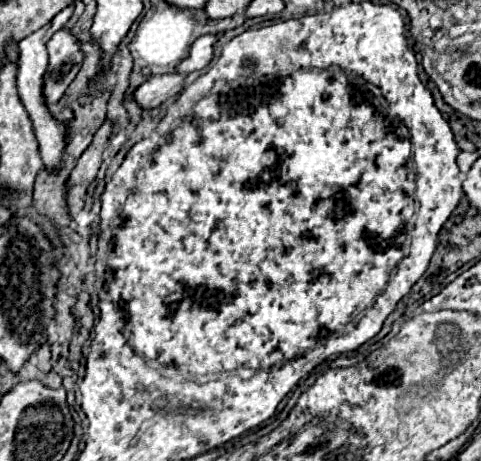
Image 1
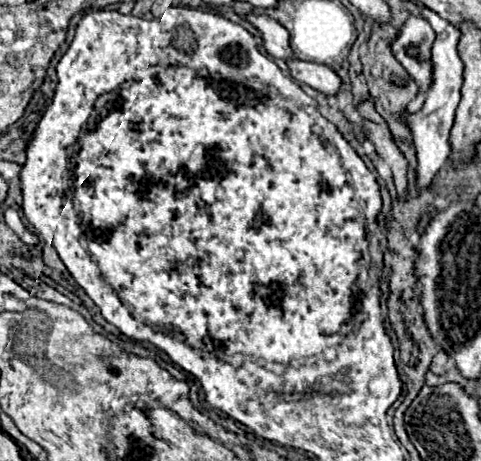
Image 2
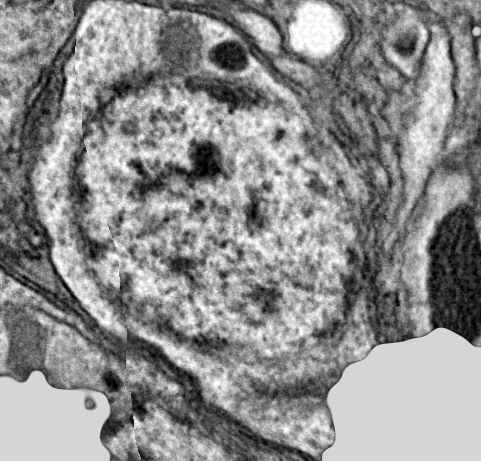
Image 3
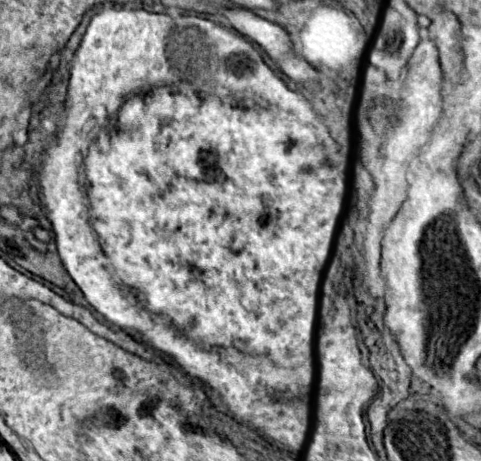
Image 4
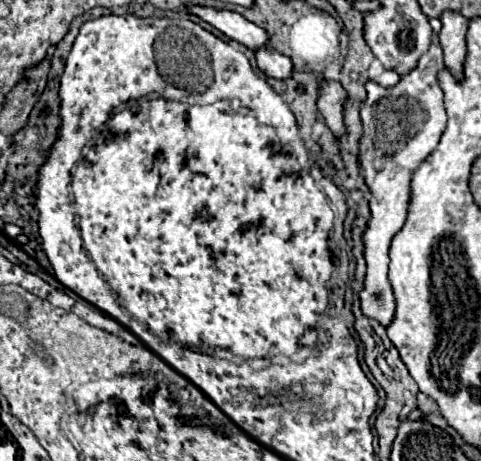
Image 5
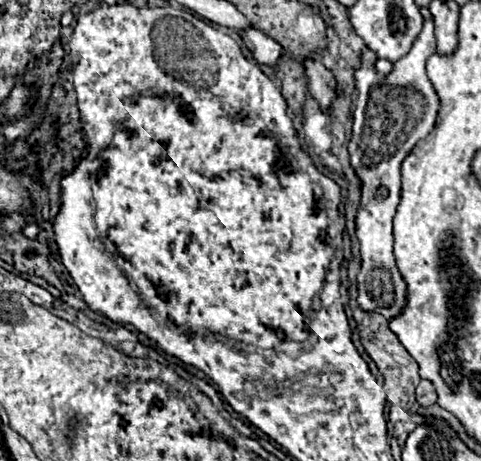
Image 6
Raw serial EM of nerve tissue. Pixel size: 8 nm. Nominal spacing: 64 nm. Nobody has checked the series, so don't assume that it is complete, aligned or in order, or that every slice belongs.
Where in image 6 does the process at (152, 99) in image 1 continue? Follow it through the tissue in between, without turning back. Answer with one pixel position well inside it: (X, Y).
(264, 49)

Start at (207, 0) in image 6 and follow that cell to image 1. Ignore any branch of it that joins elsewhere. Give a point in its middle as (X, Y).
(201, 52)

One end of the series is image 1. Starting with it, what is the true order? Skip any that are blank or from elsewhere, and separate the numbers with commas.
1, 2, 3, 4, 5, 6

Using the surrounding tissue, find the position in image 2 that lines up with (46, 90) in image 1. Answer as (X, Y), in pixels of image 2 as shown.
(439, 82)

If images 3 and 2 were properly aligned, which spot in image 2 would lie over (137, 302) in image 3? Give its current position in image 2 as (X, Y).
(143, 301)

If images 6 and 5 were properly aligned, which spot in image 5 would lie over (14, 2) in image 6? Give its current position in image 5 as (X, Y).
(3, 4)

